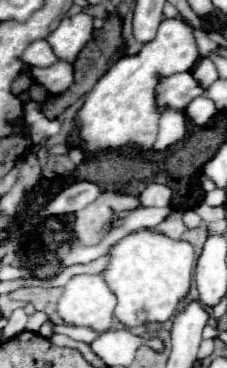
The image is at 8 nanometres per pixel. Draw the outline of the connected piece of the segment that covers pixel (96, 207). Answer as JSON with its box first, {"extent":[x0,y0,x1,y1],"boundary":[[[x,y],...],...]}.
{"extent":[74,192,124,246],"boundary":[[[102,192],[92,204],[88,204],[86,208],[82,208],[80,212],[76,212],[76,220],[74,220],[74,234],[78,236],[78,240],[86,246],[92,246],[96,242],[100,242],[104,238],[104,224],[110,218],[112,204],[124,194],[120,192]]]}

